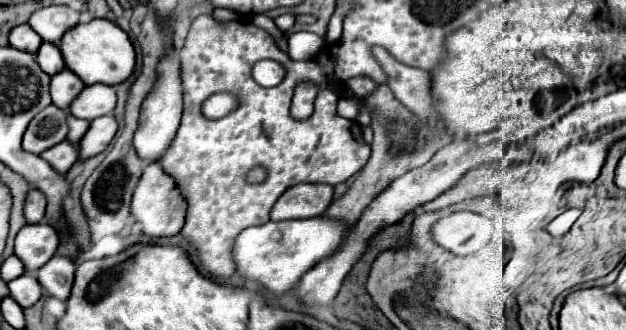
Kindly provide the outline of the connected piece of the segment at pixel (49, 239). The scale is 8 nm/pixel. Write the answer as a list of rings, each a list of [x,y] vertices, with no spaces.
[[[32,224],[16,236],[16,256],[24,262],[26,272],[34,274],[42,268],[58,248],[58,232],[50,224]]]

